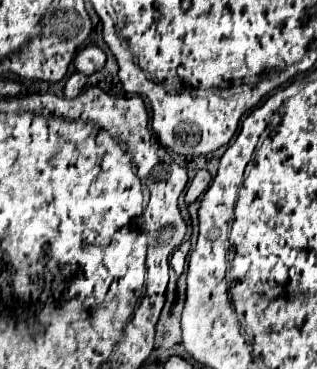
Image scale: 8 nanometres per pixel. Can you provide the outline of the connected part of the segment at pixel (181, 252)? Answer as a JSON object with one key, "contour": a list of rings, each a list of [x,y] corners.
{"contour":[[[182,242],[182,244],[180,244],[180,248],[178,248],[178,250],[172,254],[172,260],[170,260],[170,264],[172,264],[172,268],[174,268],[176,276],[180,276],[180,274],[182,274],[182,270],[184,270],[186,254],[188,254],[188,248],[190,247],[190,242]]]}

